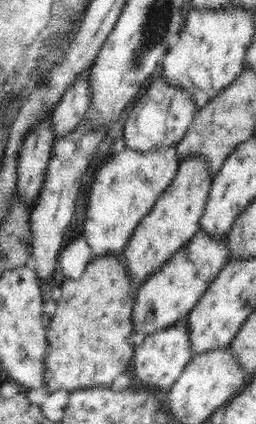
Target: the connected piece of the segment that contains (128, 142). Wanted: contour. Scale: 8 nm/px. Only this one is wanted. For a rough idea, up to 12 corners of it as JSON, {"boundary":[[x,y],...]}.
{"boundary":[[157,77],[131,105],[125,146],[175,146],[197,104]]}

